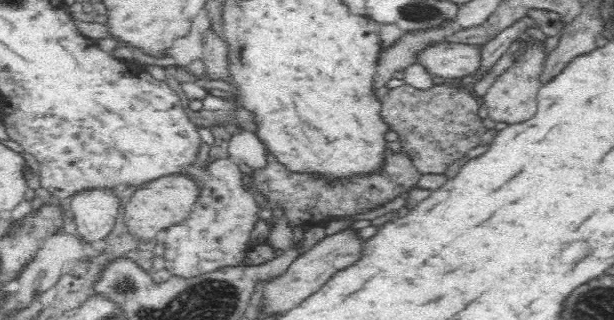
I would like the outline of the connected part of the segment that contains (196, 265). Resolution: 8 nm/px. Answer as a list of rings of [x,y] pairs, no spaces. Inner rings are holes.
[[[219,158],[217,160],[214,160],[213,162],[210,162],[209,164],[209,180],[213,182],[213,186],[215,188],[207,188],[207,182],[205,182],[205,188],[203,189],[203,192],[201,192],[201,198],[199,200],[196,200],[195,210],[191,212],[193,214],[193,220],[191,220],[191,216],[187,218],[187,220],[181,221],[181,224],[175,224],[175,226],[171,226],[171,228],[165,228],[160,233],[160,236],[158,237],[159,240],[165,240],[165,252],[163,252],[163,257],[165,257],[165,266],[164,268],[171,273],[171,276],[173,277],[181,277],[181,278],[193,278],[198,277],[199,275],[204,275],[207,273],[215,272],[215,270],[219,270],[219,268],[223,268],[223,266],[249,266],[249,254],[253,254],[253,230],[257,230],[257,221],[259,218],[261,218],[261,209],[265,206],[264,201],[262,198],[259,198],[257,194],[253,191],[245,190],[245,186],[243,186],[243,176],[244,174],[241,173],[241,170],[239,170],[239,166],[237,165],[237,161],[232,158]]]

